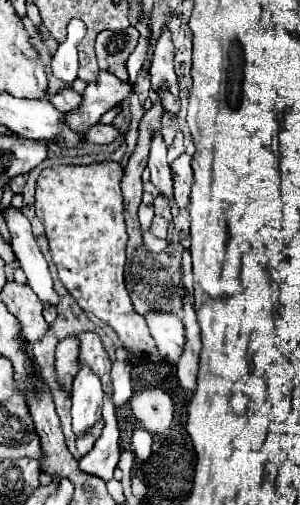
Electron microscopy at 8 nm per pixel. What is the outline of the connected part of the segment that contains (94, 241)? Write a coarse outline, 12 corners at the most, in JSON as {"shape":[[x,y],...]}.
{"shape":[[113,161],[37,179],[59,279],[125,349],[153,351],[123,283]]}

